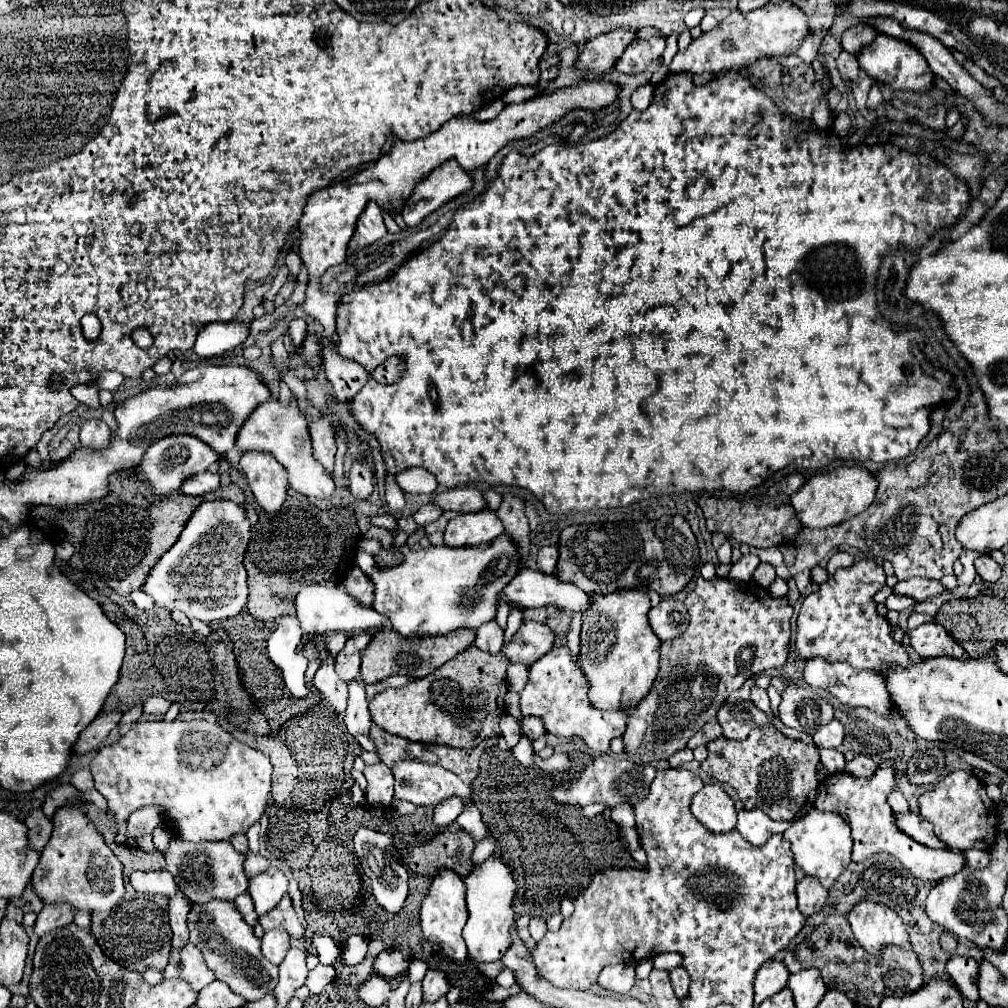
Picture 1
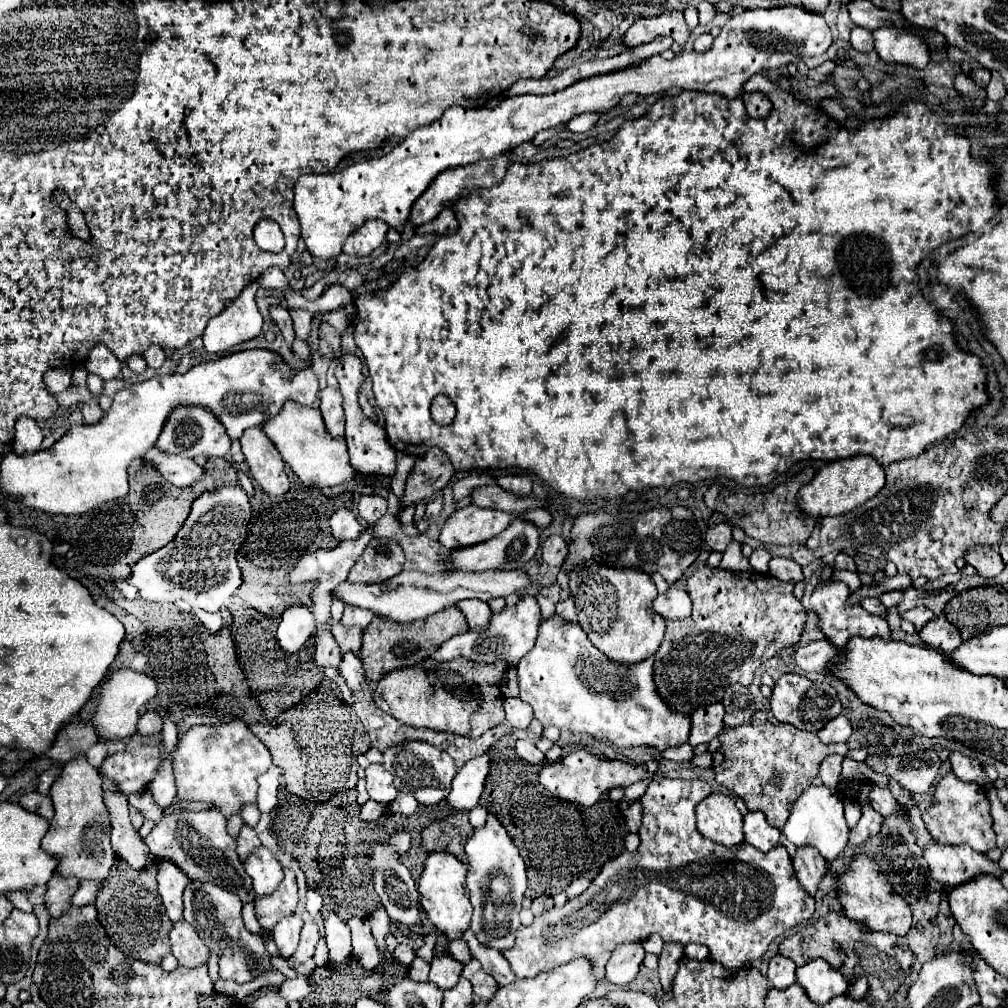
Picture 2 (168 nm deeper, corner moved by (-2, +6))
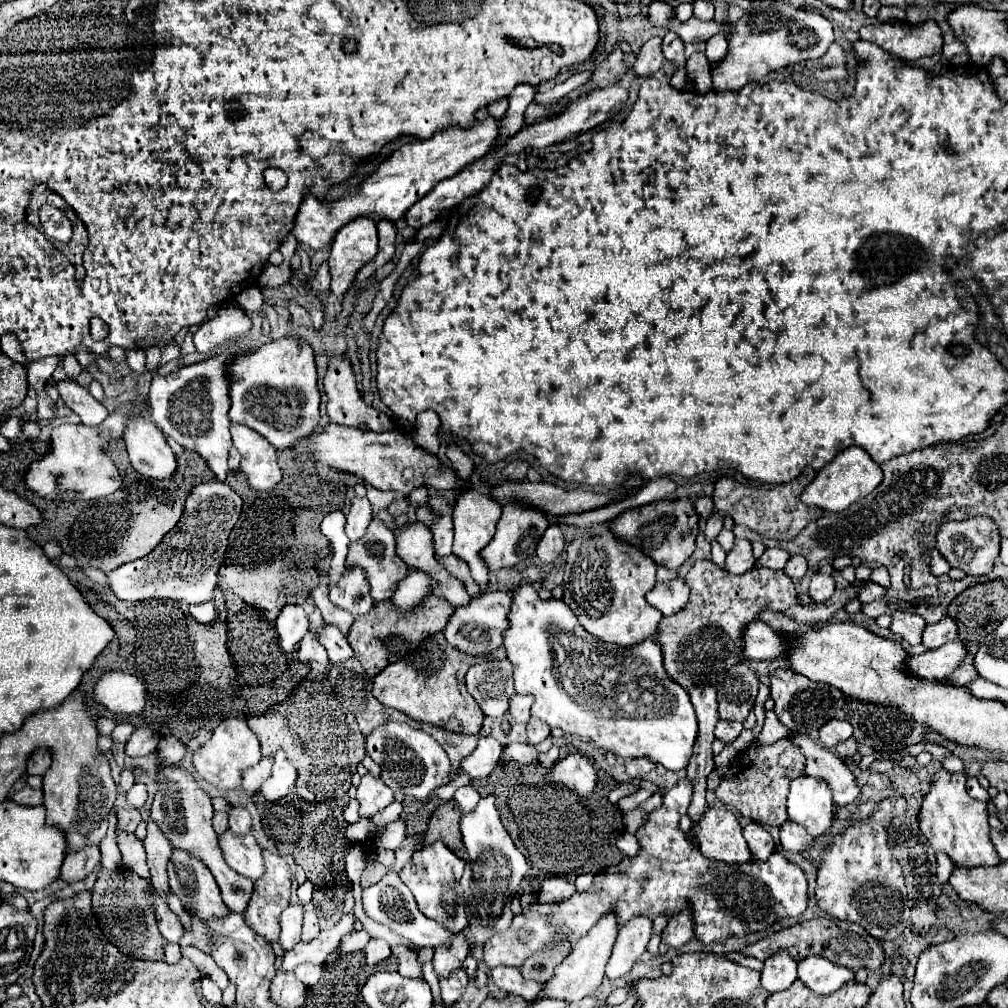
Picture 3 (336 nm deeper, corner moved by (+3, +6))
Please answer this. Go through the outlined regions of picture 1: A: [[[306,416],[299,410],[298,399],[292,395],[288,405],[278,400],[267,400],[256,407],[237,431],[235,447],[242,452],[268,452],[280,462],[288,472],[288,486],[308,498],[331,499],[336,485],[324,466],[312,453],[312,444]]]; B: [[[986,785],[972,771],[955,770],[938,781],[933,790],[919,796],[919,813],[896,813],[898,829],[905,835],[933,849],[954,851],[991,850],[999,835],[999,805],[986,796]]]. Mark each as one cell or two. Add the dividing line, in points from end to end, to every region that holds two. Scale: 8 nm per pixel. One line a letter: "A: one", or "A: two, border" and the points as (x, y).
A: one
B: two, border (918, 814), (932, 825), (935, 835), (948, 848)

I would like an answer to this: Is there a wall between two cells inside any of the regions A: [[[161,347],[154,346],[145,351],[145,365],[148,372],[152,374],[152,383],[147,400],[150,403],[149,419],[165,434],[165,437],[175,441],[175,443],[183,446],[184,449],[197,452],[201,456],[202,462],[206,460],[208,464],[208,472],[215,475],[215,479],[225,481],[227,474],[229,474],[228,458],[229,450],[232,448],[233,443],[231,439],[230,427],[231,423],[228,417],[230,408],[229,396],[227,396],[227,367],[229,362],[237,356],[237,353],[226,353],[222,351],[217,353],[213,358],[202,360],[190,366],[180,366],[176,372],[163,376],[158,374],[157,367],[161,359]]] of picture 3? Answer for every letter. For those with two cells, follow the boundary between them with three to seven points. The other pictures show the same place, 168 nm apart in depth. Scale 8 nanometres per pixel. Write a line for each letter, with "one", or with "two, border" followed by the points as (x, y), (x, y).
A: one

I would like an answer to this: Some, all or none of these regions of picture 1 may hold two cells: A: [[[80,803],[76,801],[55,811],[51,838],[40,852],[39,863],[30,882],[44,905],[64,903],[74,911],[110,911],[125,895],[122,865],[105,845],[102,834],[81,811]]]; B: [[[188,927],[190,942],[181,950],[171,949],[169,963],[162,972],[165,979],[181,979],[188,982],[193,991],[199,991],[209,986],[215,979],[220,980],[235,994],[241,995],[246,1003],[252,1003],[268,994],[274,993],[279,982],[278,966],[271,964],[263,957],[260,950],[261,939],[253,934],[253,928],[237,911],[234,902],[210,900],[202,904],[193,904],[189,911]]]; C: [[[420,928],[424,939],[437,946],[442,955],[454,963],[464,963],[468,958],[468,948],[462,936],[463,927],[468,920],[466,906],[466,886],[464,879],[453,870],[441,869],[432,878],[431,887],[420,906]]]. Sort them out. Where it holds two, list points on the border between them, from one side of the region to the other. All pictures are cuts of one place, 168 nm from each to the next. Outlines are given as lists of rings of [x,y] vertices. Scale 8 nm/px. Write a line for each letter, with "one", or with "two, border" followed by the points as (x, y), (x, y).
A: one
B: two, border (190, 942), (200, 950), (206, 965), (216, 978)
C: one

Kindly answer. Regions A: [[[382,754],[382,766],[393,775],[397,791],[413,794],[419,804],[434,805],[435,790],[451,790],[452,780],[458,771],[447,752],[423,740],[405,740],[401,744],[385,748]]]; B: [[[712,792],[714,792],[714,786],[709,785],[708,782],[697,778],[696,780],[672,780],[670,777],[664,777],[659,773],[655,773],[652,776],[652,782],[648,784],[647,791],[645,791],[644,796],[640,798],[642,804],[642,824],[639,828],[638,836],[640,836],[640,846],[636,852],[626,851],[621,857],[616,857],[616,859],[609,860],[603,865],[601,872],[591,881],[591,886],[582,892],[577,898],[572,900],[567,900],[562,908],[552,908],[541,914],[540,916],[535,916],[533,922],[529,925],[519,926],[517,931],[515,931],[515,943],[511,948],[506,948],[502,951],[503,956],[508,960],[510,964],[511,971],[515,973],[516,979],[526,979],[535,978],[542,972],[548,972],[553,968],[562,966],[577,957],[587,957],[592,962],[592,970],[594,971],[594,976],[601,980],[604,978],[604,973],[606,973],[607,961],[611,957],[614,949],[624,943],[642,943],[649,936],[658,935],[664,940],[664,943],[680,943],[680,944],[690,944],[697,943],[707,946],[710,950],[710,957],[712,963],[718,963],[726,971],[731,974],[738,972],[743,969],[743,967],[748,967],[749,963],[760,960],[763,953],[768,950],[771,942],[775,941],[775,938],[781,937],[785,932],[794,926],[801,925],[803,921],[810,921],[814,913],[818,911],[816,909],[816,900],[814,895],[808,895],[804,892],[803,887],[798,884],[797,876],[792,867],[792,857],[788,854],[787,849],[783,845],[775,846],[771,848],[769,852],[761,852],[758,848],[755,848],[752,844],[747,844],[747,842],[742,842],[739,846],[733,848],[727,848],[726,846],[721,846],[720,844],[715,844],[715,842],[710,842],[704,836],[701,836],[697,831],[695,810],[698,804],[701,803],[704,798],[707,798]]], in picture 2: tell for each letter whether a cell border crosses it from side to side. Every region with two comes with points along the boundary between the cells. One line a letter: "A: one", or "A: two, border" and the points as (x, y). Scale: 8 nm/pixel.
A: one
B: one

